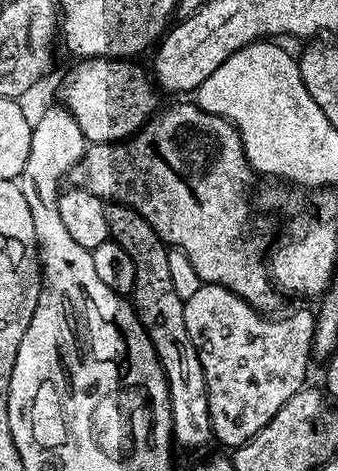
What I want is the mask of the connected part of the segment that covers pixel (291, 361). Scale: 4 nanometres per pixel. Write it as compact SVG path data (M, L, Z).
M203 284L196 293L184 300L184 328L192 336L200 364L204 368L204 380L208 388L208 412L212 416L214 442L237 448L243 446L296 392L307 385L306 369L312 363L314 349L315 315L306 310L295 314L283 313L281 316L267 316L261 310L255 310L236 292L223 286Z

